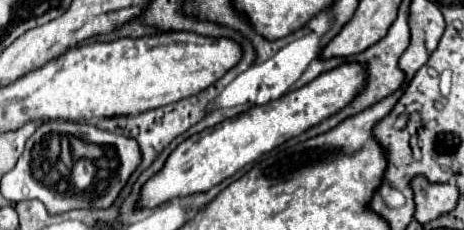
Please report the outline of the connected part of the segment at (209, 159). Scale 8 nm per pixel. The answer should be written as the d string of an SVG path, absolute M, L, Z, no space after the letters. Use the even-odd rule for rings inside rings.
M347 63L333 71L327 71L325 75L319 75L311 83L283 95L273 103L251 107L237 117L225 119L215 127L191 135L189 139L179 143L177 149L167 157L163 169L143 185L137 209L153 209L175 197L209 191L213 185L219 185L227 177L233 177L239 169L259 159L263 153L269 153L291 137L297 137L309 127L321 123L329 115L335 115L341 107L345 107L345 103L349 103L349 99L353 99L353 95L357 95L357 91L361 91L361 67Z

